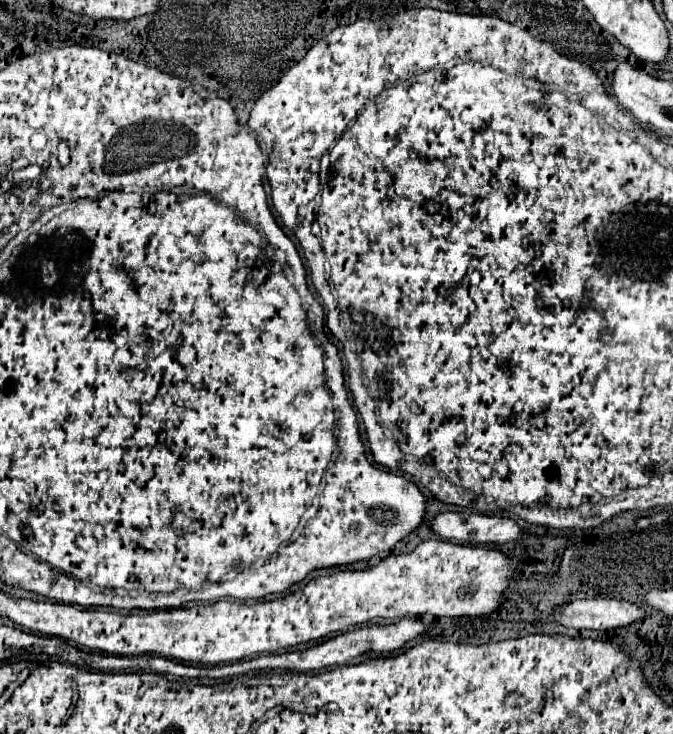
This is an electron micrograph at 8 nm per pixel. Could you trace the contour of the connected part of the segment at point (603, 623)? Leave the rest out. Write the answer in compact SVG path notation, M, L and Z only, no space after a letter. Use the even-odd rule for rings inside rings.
M582 599L556 609L554 617L564 627L572 627L572 629L612 631L644 619L646 613L630 601Z

